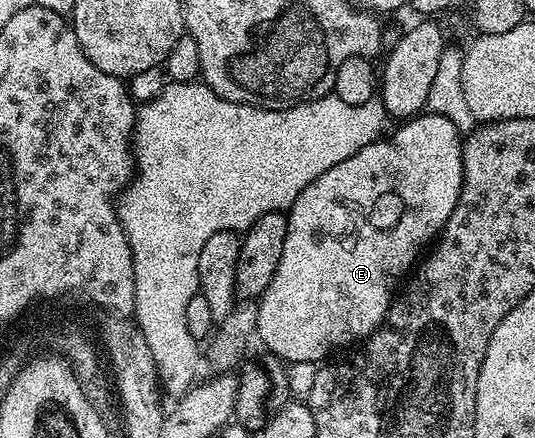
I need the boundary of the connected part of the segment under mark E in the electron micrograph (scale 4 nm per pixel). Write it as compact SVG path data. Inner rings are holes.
M419 114L407 119L403 124L406 125L403 128L396 129L391 140L379 138L374 143L364 146L364 150L344 158L344 162L332 166L332 170L320 174L302 191L296 198L296 202L290 205L286 217L288 238L284 238L284 254L280 254L280 266L276 266L276 274L272 278L272 282L266 287L265 292L262 293L257 301L257 339L266 343L267 353L273 354L281 361L289 362L290 364L322 362L329 357L326 356L329 352L334 352L337 348L342 348L345 344L352 343L353 340L358 340L357 342L365 341L372 331L372 324L365 320L370 308L385 310L390 307L396 295L396 289L399 287L398 279L402 275L405 277L415 267L416 261L423 255L424 249L441 233L442 228L448 222L448 218L458 201L458 196L462 193L463 137L460 135L458 127L452 122L448 122L446 116Z

